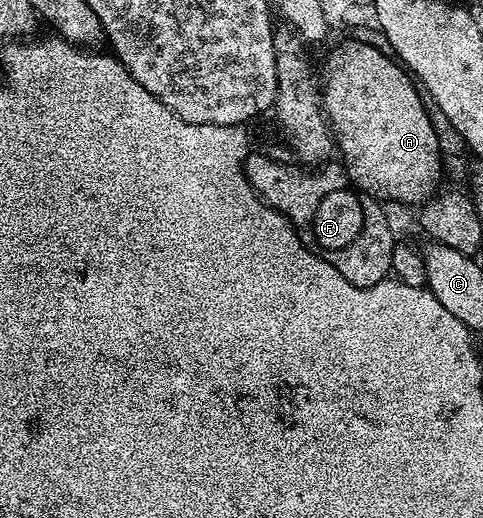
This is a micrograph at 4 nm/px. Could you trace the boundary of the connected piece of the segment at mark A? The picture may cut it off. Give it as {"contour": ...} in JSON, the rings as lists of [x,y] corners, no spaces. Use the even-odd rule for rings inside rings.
{"contour":[[[352,40],[334,49],[324,64],[324,72],[322,68],[324,115],[328,118],[335,147],[344,155],[342,167],[348,174],[351,187],[381,202],[397,200],[400,204],[419,206],[432,199],[440,180],[442,155],[439,140],[428,117],[425,97],[414,80],[413,84],[386,53],[360,40]]]}

